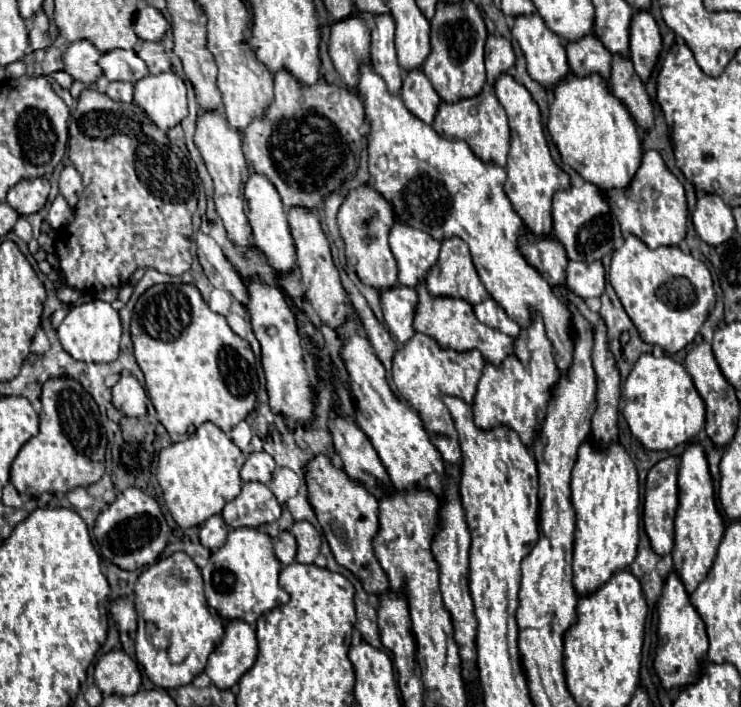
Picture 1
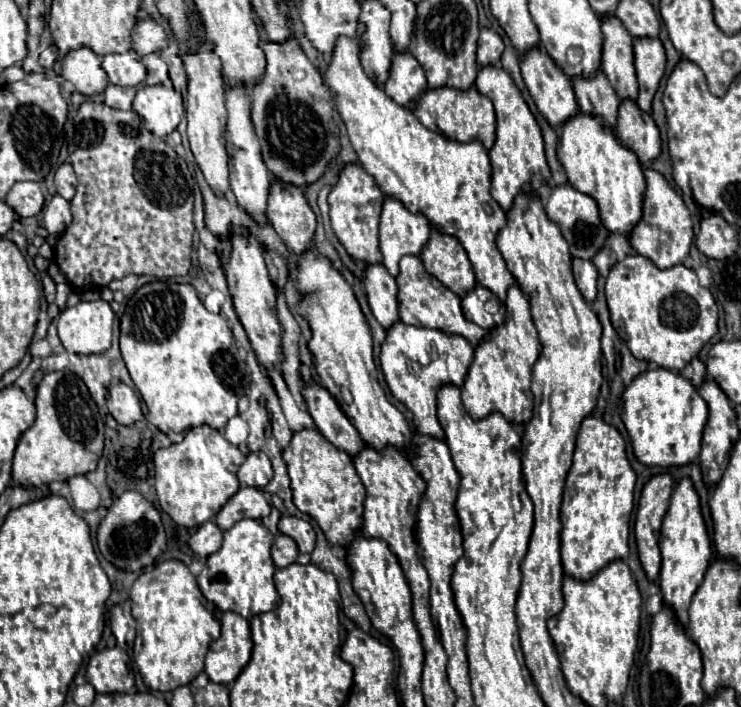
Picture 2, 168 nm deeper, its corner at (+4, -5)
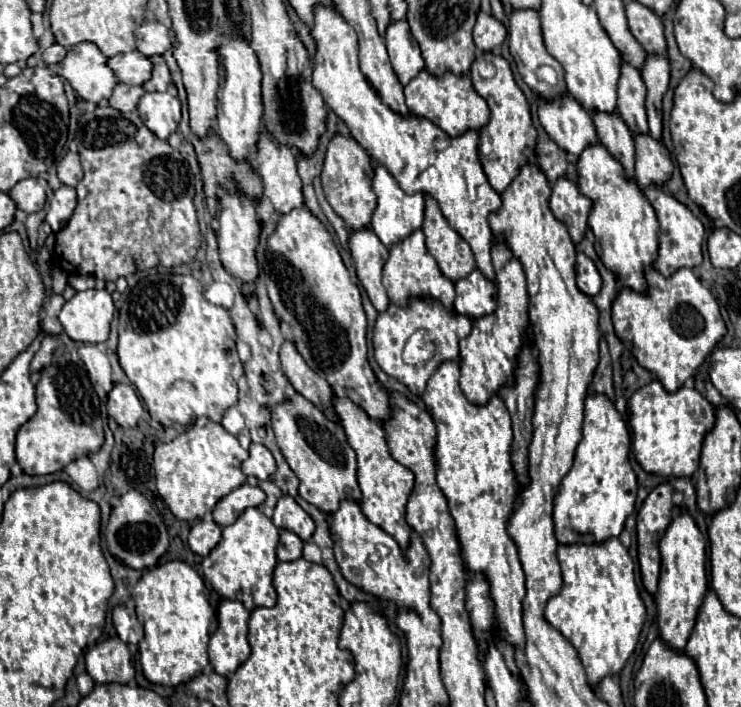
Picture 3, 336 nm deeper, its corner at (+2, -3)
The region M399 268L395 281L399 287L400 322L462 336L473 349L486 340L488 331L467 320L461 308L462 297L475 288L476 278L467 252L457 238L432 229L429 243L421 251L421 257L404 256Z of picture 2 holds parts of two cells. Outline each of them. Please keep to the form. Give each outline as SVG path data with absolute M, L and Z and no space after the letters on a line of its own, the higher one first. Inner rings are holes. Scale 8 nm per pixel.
M432 229L429 243L421 251L420 259L426 272L454 294L465 297L475 288L473 267L457 238Z
M404 256L399 263L399 275L395 277L399 287L399 317L400 322L410 326L421 326L430 330L439 330L444 334L462 336L469 341L469 345L476 348L482 340L486 340L488 331L483 330L470 322L463 315L461 308L462 297L454 294L449 288L445 288L437 278L428 274L420 257Z

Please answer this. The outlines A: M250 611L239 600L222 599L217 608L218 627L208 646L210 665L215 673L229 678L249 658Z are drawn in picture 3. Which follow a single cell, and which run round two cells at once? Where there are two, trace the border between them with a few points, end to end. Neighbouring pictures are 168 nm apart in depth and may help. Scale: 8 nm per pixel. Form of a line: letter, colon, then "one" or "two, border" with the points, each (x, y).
A: one

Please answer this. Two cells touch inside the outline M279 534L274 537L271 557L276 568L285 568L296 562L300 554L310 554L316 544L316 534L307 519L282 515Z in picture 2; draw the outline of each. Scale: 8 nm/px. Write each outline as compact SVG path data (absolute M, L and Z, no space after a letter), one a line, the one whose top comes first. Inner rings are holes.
M288 514L282 515L278 529L279 533L289 536L296 542L300 554L311 555L316 544L316 534L307 519L297 518Z
M281 533L274 537L271 557L276 568L285 568L293 564L299 556L298 546L292 538Z

